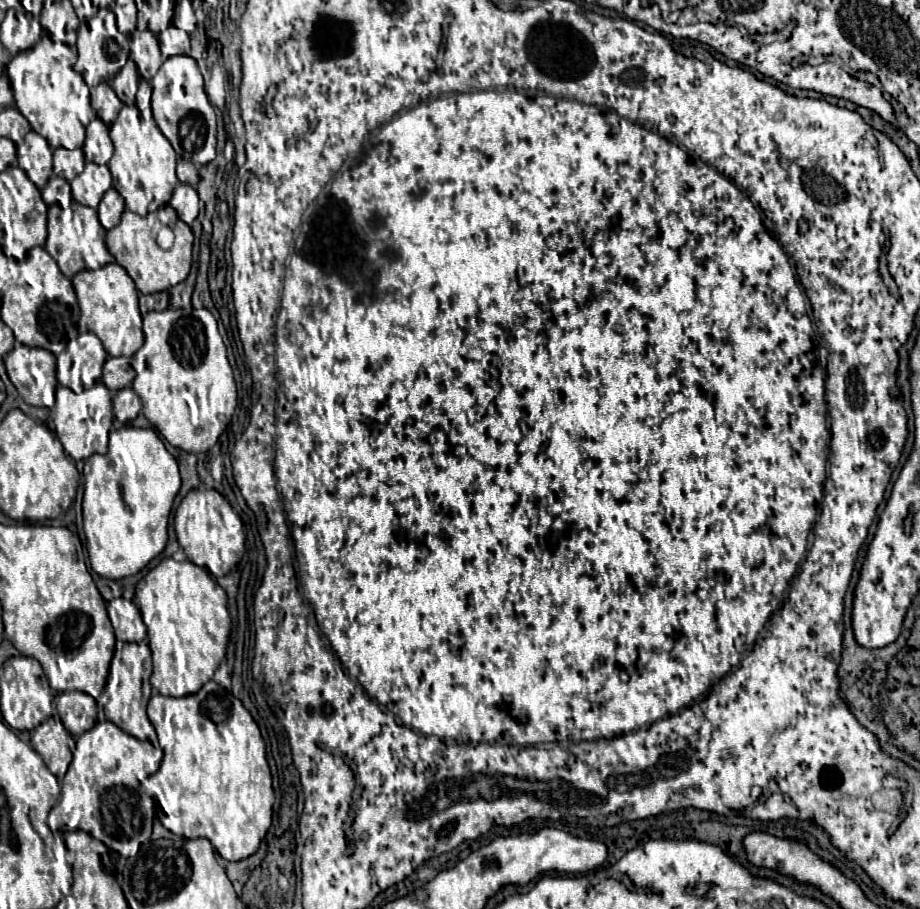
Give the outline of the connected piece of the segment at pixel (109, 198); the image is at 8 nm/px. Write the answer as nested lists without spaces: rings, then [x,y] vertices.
[[[115,189],[107,191],[107,195],[103,195],[103,199],[101,199],[99,207],[97,207],[99,221],[101,221],[101,225],[103,225],[105,229],[115,227],[115,225],[119,223],[121,215],[123,215],[123,211],[125,211],[123,197],[121,197]]]

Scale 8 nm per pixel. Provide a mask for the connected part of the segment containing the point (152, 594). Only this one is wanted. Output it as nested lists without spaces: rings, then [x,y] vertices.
[[[169,557],[137,583],[134,602],[147,625],[149,649],[153,653],[151,685],[161,695],[171,697],[197,693],[223,661],[229,641],[231,619],[227,611],[227,595],[221,585],[217,585],[207,569],[187,559],[175,561]]]

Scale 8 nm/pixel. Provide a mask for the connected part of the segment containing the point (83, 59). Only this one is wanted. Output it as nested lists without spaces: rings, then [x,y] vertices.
[[[101,15],[83,19],[77,30],[77,63],[75,63],[75,71],[79,71],[85,79],[85,83],[89,87],[99,85],[103,81],[111,81],[121,67],[127,63],[129,59],[129,39],[119,33],[115,27],[111,29],[107,19]]]

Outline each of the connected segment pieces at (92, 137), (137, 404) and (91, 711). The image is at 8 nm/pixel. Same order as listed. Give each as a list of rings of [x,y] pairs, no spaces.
[[[93,119],[87,125],[87,137],[83,143],[85,161],[105,165],[113,155],[113,143],[109,139],[109,127],[101,119]]]
[[[131,387],[119,389],[113,395],[113,413],[121,423],[133,421],[139,411],[141,411],[141,399]]]
[[[65,691],[55,697],[59,717],[71,735],[81,735],[97,723],[95,699],[83,691]]]

